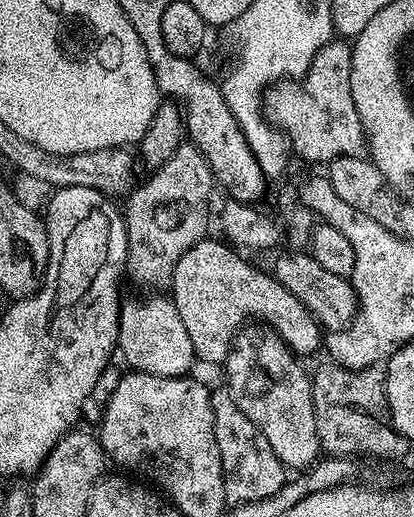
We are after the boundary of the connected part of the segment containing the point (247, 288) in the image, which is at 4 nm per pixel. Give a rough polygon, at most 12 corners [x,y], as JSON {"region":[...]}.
{"region":[[222,240],[177,263],[169,296],[200,362],[226,362],[250,317],[292,353],[321,326]]}

